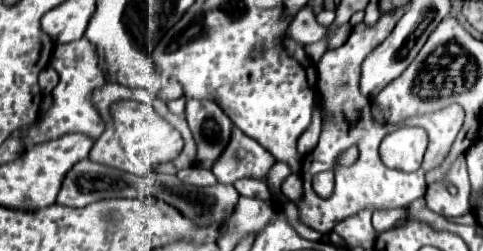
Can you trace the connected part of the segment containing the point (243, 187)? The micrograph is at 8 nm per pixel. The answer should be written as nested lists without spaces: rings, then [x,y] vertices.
[[[242,178],[236,182],[236,190],[242,196],[250,196],[250,198],[262,198],[268,200],[270,198],[270,190],[266,186],[264,180],[256,180],[256,178]]]

